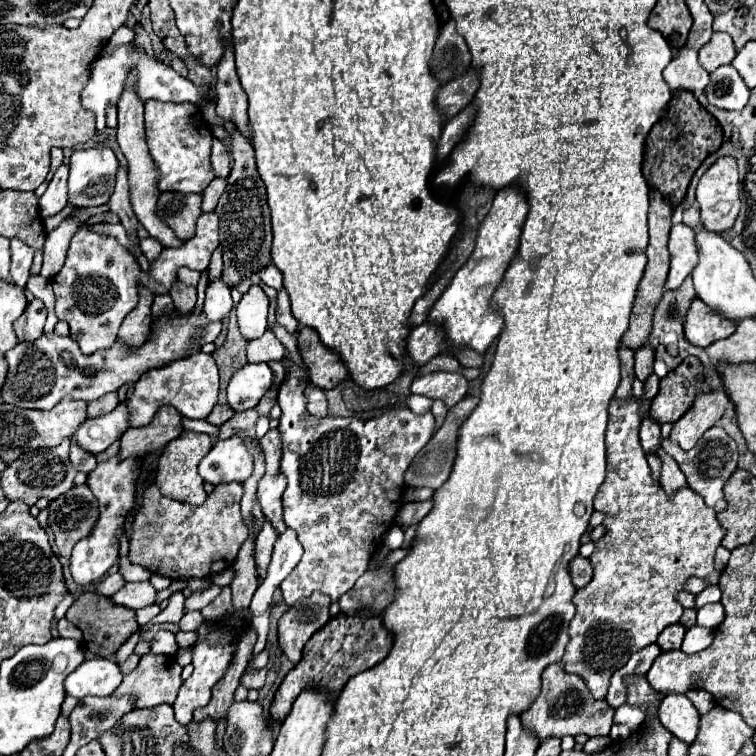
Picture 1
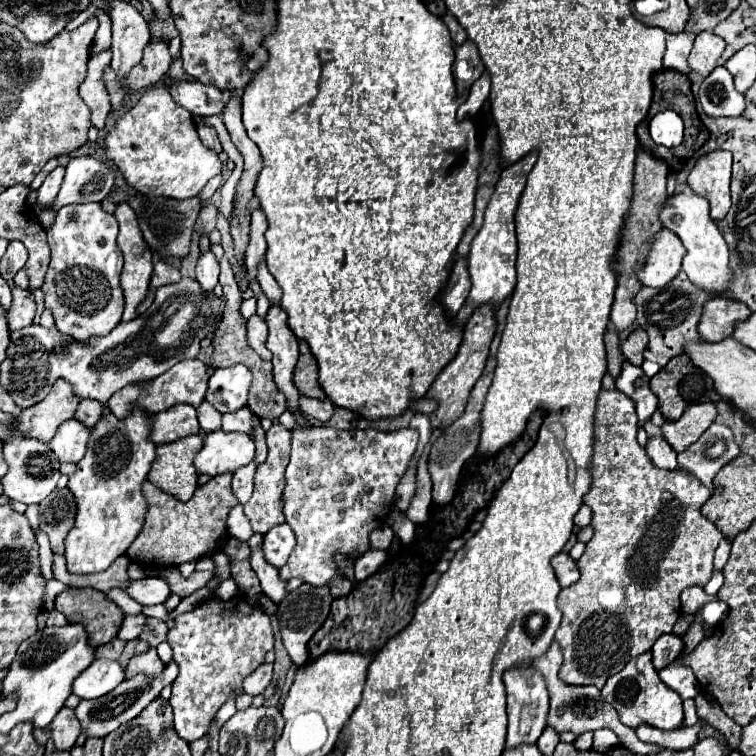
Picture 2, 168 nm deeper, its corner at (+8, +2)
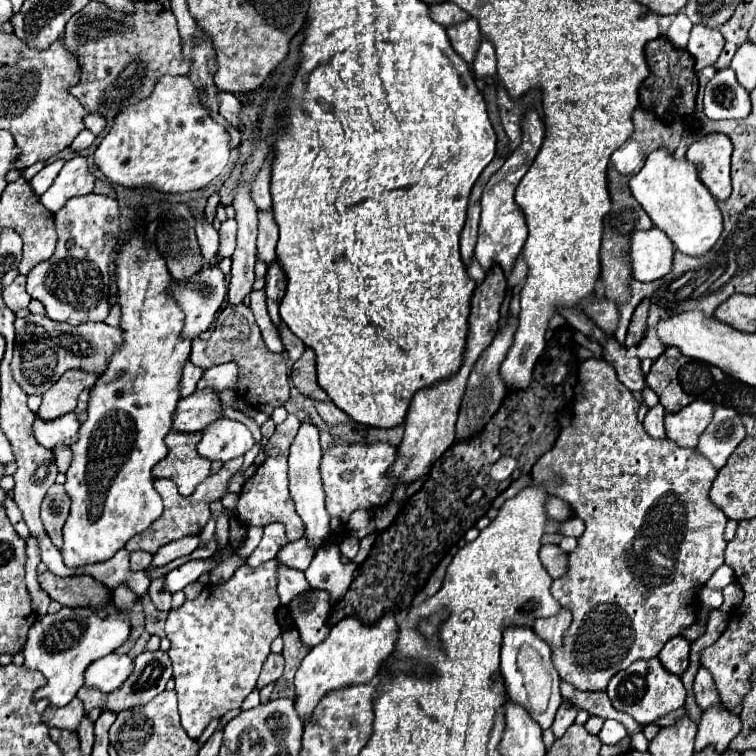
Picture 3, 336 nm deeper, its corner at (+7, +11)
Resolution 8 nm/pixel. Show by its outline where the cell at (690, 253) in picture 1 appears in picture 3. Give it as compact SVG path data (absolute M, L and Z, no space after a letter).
M662 229L638 231L632 237L630 245L634 279L638 281L654 281L672 271L674 261L674 245Z

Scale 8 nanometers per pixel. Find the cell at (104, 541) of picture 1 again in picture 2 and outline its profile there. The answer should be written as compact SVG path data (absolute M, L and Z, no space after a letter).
M131 408L131 414L125 418L117 418L115 414L109 412L107 416L101 416L99 422L93 426L87 444L87 454L77 464L77 470L75 474L69 476L69 484L67 484L77 504L75 524L65 538L65 560L67 560L67 570L71 574L91 574L91 572L107 570L121 554L125 554L125 550L143 530L147 500L141 494L141 486L147 478L147 472L151 470L151 464L155 460L155 448L157 448L149 440L149 434L151 434L151 414L141 408Z

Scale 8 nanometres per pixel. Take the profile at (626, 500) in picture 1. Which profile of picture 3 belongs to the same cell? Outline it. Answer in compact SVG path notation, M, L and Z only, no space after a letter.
M586 359L580 365L578 371L578 385L576 385L576 401L574 401L574 421L572 427L566 427L560 431L560 437L556 439L556 445L544 453L536 465L532 467L532 477L536 481L546 481L546 477L550 479L554 473L560 473L564 477L564 483L558 487L552 487L550 493L568 501L574 509L574 513L586 523L586 531L584 535L578 539L578 549L572 551L570 557L570 569L566 573L566 577L556 579L552 583L552 595L554 599L560 601L560 605L564 609L568 609L572 613L572 625L568 627L568 631L564 633L564 645L558 651L552 651L552 663L560 675L562 681L574 685L580 691L598 691L598 689L606 689L608 681L622 669L626 669L630 663L638 661L638 659L650 659L656 657L658 651L662 649L662 645L670 639L680 635L680 631L688 625L692 625L696 621L696 613L698 613L698 597L694 593L696 585L704 585L712 573L724 563L724 549L726 549L726 539L724 539L724 527L728 517L710 501L708 491L710 485L714 481L714 477L718 475L716 469L712 469L710 461L706 457L702 457L696 449L682 449L678 447L674 441L670 439L652 439L642 423L638 423L636 413L638 413L638 399L634 397L634 393L620 383L616 371L606 363L606 361L598 361L598 359Z

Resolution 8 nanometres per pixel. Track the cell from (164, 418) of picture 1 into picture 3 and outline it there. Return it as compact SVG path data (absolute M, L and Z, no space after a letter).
M198 389L178 401L178 409L172 417L172 431L176 433L202 431L220 417L220 397L216 397L212 389Z

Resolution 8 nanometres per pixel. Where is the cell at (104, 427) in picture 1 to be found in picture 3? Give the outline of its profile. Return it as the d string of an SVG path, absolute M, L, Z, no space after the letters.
M68 413L54 421L36 419L34 435L42 447L48 447L48 449L54 449L56 445L70 447L72 443L78 441L78 427L80 427L80 421L78 421L76 413Z

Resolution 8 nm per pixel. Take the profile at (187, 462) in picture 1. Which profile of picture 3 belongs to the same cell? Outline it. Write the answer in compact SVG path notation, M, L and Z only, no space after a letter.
M170 431L164 439L168 455L154 465L154 477L172 479L182 495L192 495L194 489L208 477L210 463L196 451L202 433L174 433Z

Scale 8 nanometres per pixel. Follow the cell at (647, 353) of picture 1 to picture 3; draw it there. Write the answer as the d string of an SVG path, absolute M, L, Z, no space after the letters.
M644 299L644 301L636 307L634 317L632 317L632 321L630 321L630 327L628 327L626 341L624 341L624 345L626 345L626 347L636 347L636 345L642 341L642 337L644 337L644 333L646 333L648 305L650 305L650 301L648 301L648 299Z

